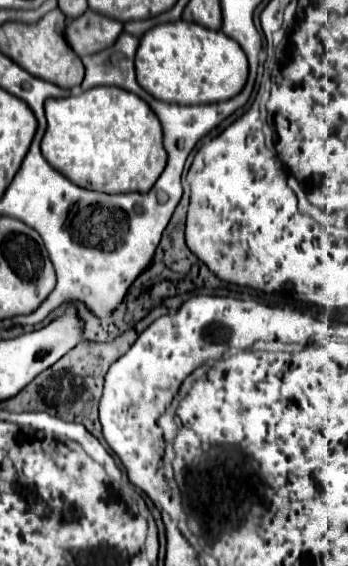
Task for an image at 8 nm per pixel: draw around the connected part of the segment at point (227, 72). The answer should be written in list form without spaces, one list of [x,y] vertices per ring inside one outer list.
[[[167,22],[151,28],[135,54],[137,82],[163,102],[207,104],[237,96],[247,82],[247,56],[235,40],[221,30],[209,30],[195,22]]]

